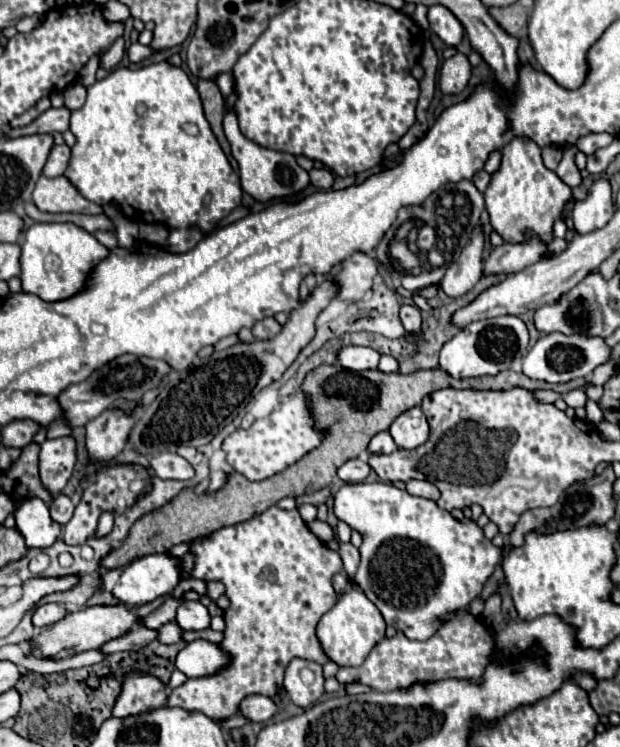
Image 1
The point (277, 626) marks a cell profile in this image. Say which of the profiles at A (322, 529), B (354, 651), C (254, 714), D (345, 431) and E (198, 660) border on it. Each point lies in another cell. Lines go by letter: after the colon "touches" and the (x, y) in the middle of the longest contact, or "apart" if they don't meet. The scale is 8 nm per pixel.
A: touches (315, 535)
B: touches (317, 623)
C: touches (250, 695)
D: touches (233, 524)
E: touches (221, 670)

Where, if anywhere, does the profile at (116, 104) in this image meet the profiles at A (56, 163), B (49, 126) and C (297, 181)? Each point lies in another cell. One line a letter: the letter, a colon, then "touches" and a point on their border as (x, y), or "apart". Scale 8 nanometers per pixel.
A: touches (68, 161)
B: touches (69, 120)
C: touches (240, 182)

